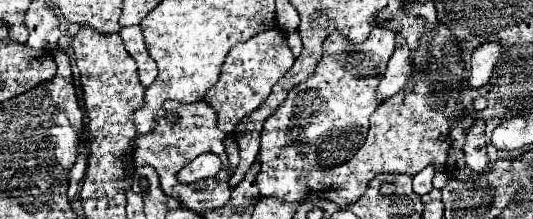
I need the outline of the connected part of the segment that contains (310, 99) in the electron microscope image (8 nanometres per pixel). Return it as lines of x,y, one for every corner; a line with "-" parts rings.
374,27
366,43
346,43
342,35
334,33
324,43
324,59
320,61
316,73
306,81
294,87
282,107
264,123
262,131
262,149
260,159
262,167
258,173
258,189
264,197
280,197
286,201
294,201
306,195
306,189
300,185
300,175
314,169
328,169
346,163
354,157
354,153
362,147
368,133
368,119
378,107
376,87
386,71
386,65
394,53
396,39
394,31
384,27

